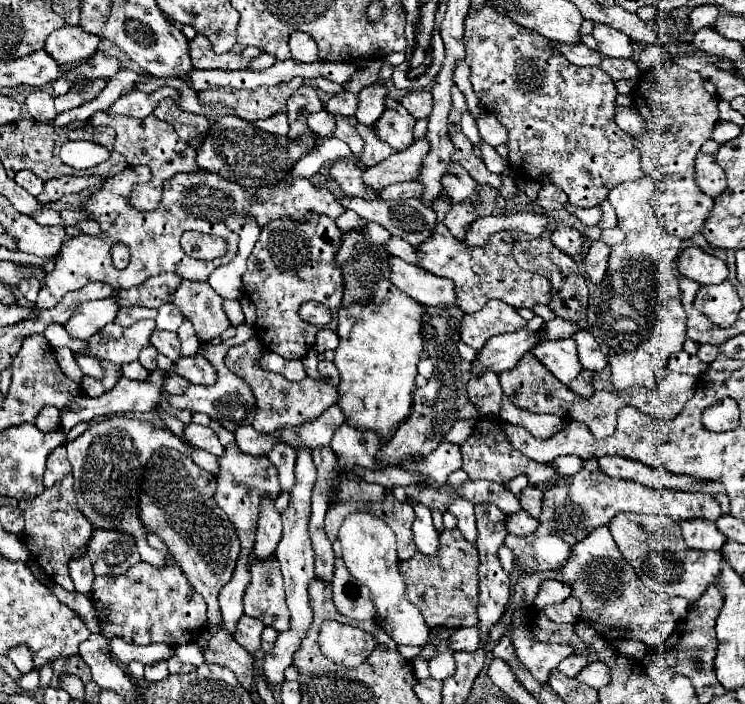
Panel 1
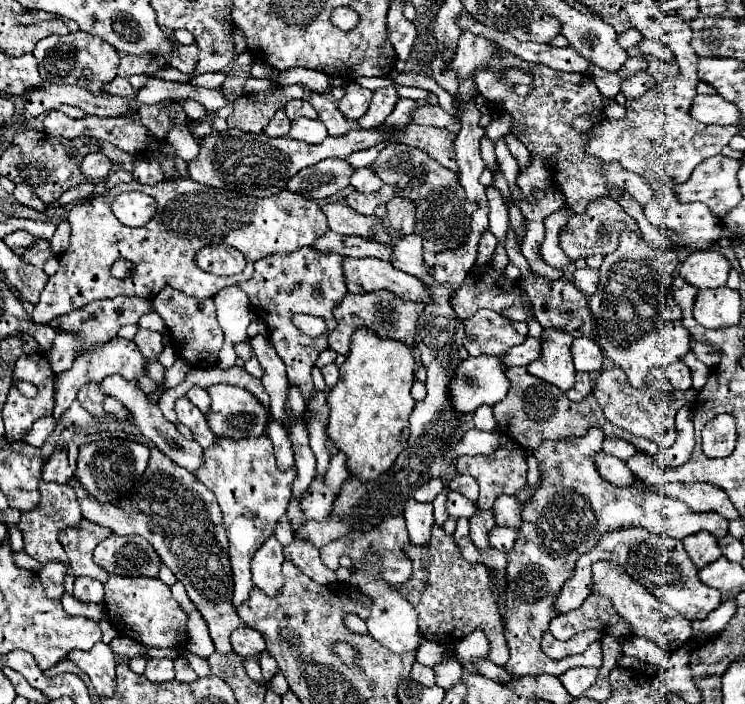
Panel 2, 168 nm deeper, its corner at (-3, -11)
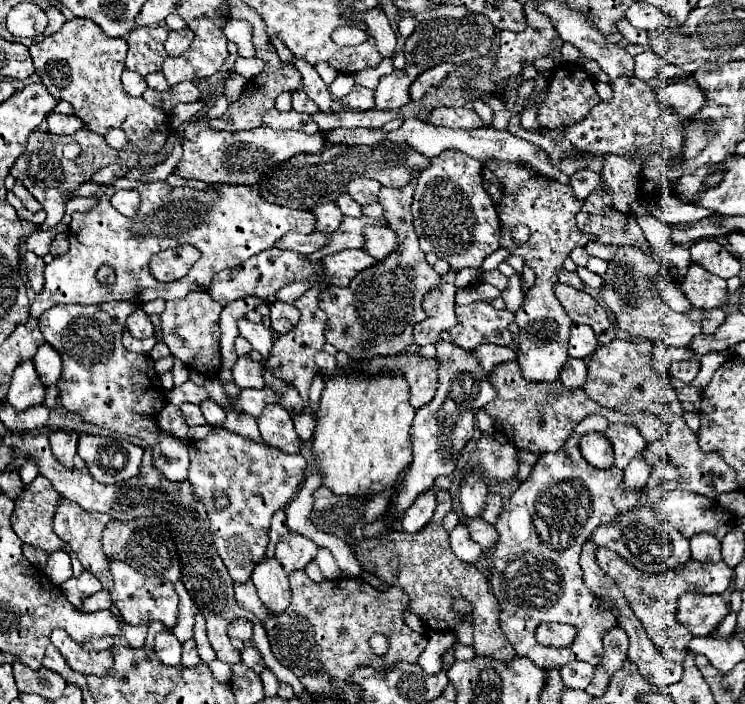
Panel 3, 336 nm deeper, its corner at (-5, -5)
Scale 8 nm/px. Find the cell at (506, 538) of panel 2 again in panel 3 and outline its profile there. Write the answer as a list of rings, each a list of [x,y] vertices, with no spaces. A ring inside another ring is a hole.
[[[468,517],[468,519],[464,519],[464,525],[468,525],[468,531],[470,531],[472,541],[476,541],[478,545],[482,545],[484,549],[490,549],[498,541],[496,529],[492,525],[488,525],[480,517],[474,517],[474,519]]]

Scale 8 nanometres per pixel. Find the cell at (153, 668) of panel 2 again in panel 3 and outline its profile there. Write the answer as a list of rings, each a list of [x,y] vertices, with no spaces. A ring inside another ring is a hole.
[[[164,629],[162,633],[156,635],[156,655],[164,665],[180,665],[180,653],[182,653],[182,643],[174,637],[170,629]]]

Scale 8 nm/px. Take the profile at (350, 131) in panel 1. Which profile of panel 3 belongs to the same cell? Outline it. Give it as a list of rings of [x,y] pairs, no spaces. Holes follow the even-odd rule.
[[[294,59],[294,67],[302,75],[302,89],[308,93],[308,97],[320,107],[320,111],[330,113],[332,111],[332,97],[328,93],[326,83],[316,73],[316,69],[310,63],[306,63],[304,59]]]

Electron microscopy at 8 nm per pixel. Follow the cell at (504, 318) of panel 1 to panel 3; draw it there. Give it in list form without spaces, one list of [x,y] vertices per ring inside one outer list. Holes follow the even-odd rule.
[[[474,301],[472,305],[458,305],[456,317],[458,323],[448,331],[454,345],[468,351],[482,343],[512,345],[508,325],[514,321],[514,313],[508,309],[494,309],[486,301]]]

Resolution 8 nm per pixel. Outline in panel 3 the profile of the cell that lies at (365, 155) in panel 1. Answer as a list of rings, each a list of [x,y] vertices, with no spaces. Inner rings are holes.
[[[352,179],[348,183],[348,195],[358,203],[358,205],[368,205],[368,203],[376,203],[378,199],[378,191],[380,191],[380,183],[374,179]]]

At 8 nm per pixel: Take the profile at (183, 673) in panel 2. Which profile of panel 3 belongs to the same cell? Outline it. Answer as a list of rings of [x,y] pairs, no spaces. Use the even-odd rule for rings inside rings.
[[[194,639],[190,641],[184,641],[184,653],[182,653],[182,665],[186,667],[192,667],[192,665],[198,665],[200,663],[200,655],[196,651],[196,643]]]

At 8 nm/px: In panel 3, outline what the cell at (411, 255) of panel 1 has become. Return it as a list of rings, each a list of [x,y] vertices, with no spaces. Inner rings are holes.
[[[286,233],[280,239],[280,245],[274,245],[274,247],[308,255],[308,253],[318,251],[326,241],[328,241],[326,233],[310,233],[310,235],[304,235],[304,233]]]

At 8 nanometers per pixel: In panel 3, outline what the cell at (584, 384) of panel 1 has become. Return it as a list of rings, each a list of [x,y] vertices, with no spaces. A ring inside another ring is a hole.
[[[568,359],[564,363],[564,369],[560,371],[560,381],[564,383],[564,387],[574,389],[574,387],[582,387],[586,379],[586,363],[582,359]]]

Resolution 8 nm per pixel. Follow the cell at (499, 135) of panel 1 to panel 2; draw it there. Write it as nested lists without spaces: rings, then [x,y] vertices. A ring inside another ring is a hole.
[[[508,133],[504,139],[506,139],[506,145],[508,145],[512,157],[520,163],[520,169],[524,171],[524,169],[530,165],[530,153],[528,153],[528,149],[526,149],[512,133]]]

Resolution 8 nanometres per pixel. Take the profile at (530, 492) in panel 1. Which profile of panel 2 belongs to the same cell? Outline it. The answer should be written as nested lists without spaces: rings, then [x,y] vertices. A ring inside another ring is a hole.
[[[500,495],[492,507],[496,525],[500,527],[522,527],[522,503],[514,495]]]

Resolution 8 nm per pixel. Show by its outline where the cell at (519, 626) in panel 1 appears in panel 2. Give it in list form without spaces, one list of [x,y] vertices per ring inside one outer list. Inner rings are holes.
[[[590,429],[584,437],[570,437],[570,439],[562,439],[562,441],[546,439],[542,443],[542,447],[532,451],[532,455],[538,459],[538,465],[540,465],[542,485],[536,489],[532,499],[522,509],[524,525],[520,527],[518,539],[516,539],[512,551],[508,553],[508,569],[506,569],[508,585],[506,585],[504,601],[506,601],[508,609],[504,613],[504,619],[506,619],[504,621],[504,637],[510,647],[510,659],[506,663],[506,671],[510,671],[512,677],[526,677],[526,675],[536,677],[536,675],[544,675],[544,673],[558,677],[564,671],[574,669],[574,667],[582,667],[582,665],[584,667],[600,667],[602,665],[602,647],[598,641],[592,643],[582,655],[574,655],[574,659],[568,657],[568,659],[556,661],[542,653],[540,639],[548,631],[550,619],[556,615],[554,613],[554,595],[558,595],[564,581],[570,579],[570,575],[574,573],[574,565],[576,565],[578,557],[582,553],[588,553],[606,531],[616,531],[622,527],[644,527],[652,533],[668,535],[674,539],[684,539],[698,531],[708,531],[716,539],[722,539],[724,535],[728,535],[728,519],[724,519],[722,515],[714,515],[712,511],[696,513],[686,503],[682,503],[678,499],[670,499],[666,495],[660,495],[652,489],[616,487],[616,485],[608,483],[606,479],[602,479],[594,465],[594,455],[598,451],[602,451],[602,441],[604,441],[604,433],[600,429]]]

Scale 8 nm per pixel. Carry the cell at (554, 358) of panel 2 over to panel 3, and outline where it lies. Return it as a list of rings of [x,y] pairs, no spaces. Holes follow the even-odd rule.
[[[502,161],[482,163],[482,185],[486,193],[494,201],[494,209],[498,213],[502,225],[500,247],[510,251],[512,255],[520,255],[536,273],[536,283],[526,291],[522,307],[516,311],[518,323],[518,345],[516,345],[516,361],[520,365],[522,377],[528,381],[556,381],[562,365],[568,361],[568,335],[572,327],[572,319],[560,305],[554,295],[554,285],[558,283],[558,271],[564,265],[564,259],[570,255],[574,247],[584,247],[592,241],[592,237],[580,233],[576,229],[574,215],[582,209],[584,199],[576,199],[570,185],[562,185],[554,179],[540,177],[534,169],[516,163],[508,165]],[[516,225],[528,225],[532,229],[530,241],[522,247],[516,247],[510,241],[510,231]]]

